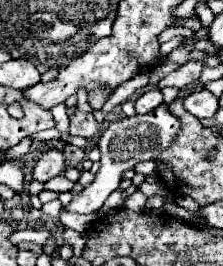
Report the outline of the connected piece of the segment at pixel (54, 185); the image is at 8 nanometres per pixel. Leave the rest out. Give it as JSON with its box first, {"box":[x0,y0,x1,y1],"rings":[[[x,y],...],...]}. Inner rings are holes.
{"box":[45,175,74,192],"rings":[[[63,175],[53,177],[51,181],[47,181],[47,183],[45,183],[45,187],[47,187],[49,191],[56,191],[56,192],[71,191],[73,189],[73,186],[74,186],[74,183],[68,180]]]}

